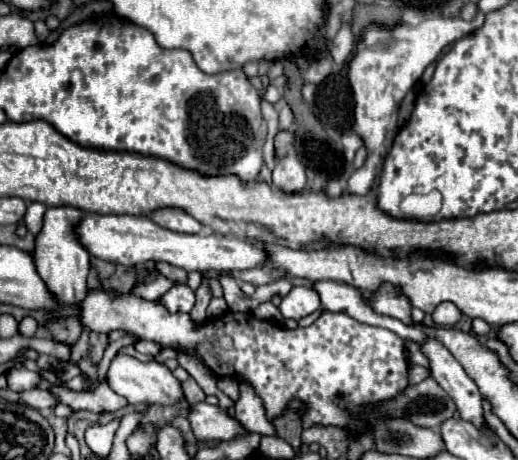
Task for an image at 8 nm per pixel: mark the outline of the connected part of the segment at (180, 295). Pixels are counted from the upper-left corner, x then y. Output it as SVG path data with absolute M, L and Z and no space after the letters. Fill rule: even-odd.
M175 284L159 302L163 302L169 312L191 312L195 306L195 292L187 284Z

